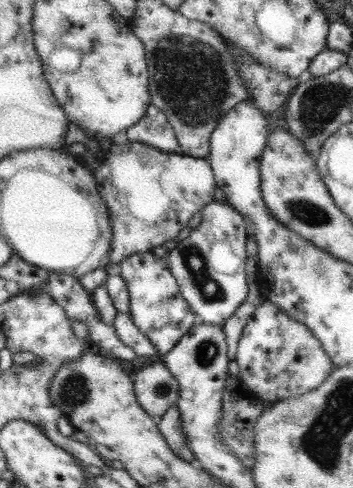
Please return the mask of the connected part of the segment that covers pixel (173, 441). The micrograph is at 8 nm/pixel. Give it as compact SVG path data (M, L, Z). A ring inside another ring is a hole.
M176 401L169 406L162 417L156 419L156 422L168 447L179 458L193 463L194 466L200 466L195 455L192 454L191 449L187 446L186 438L184 438L184 432L182 431L182 426L180 426L180 412Z

